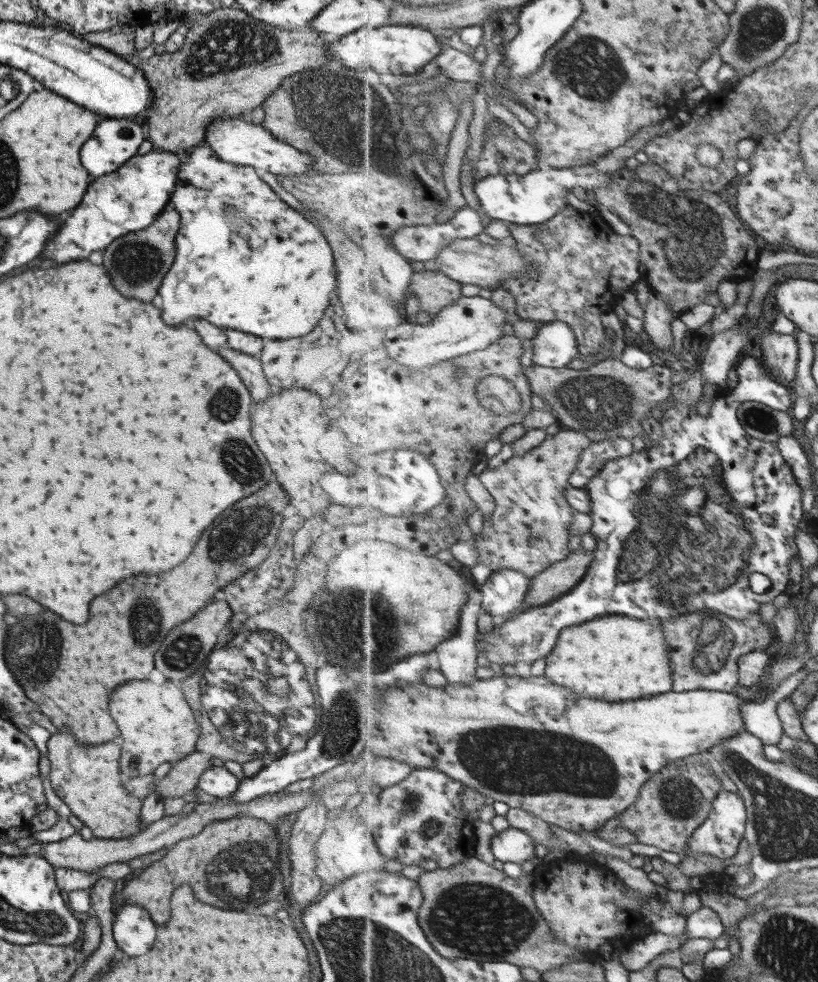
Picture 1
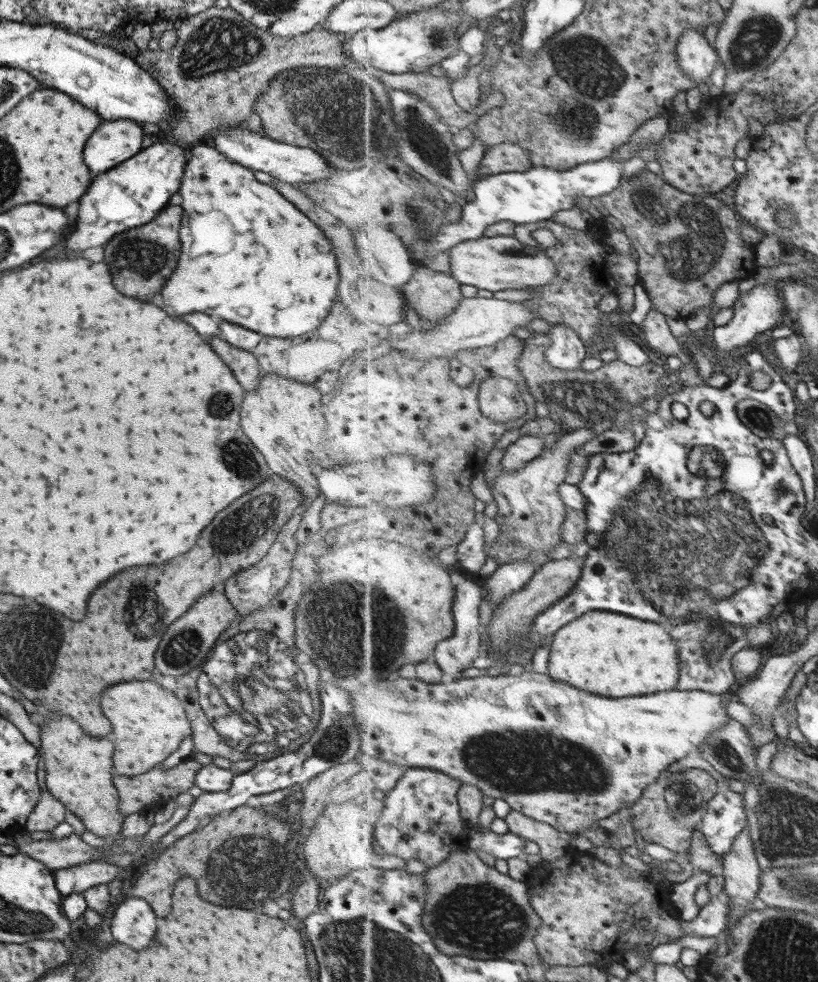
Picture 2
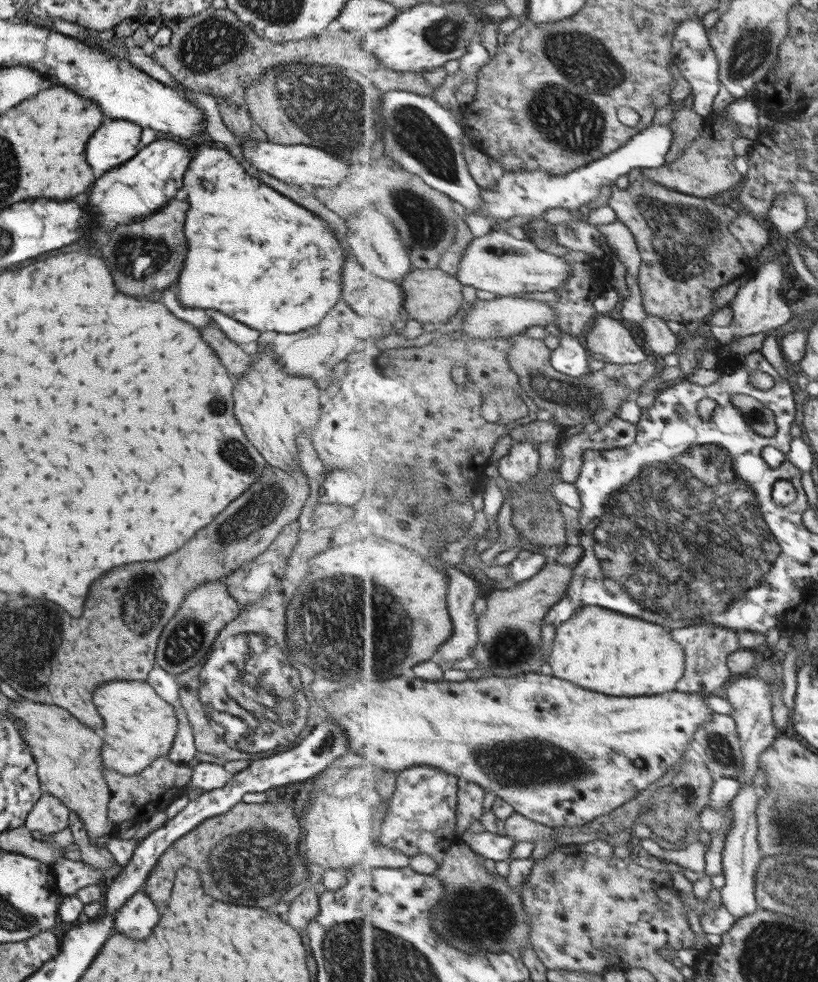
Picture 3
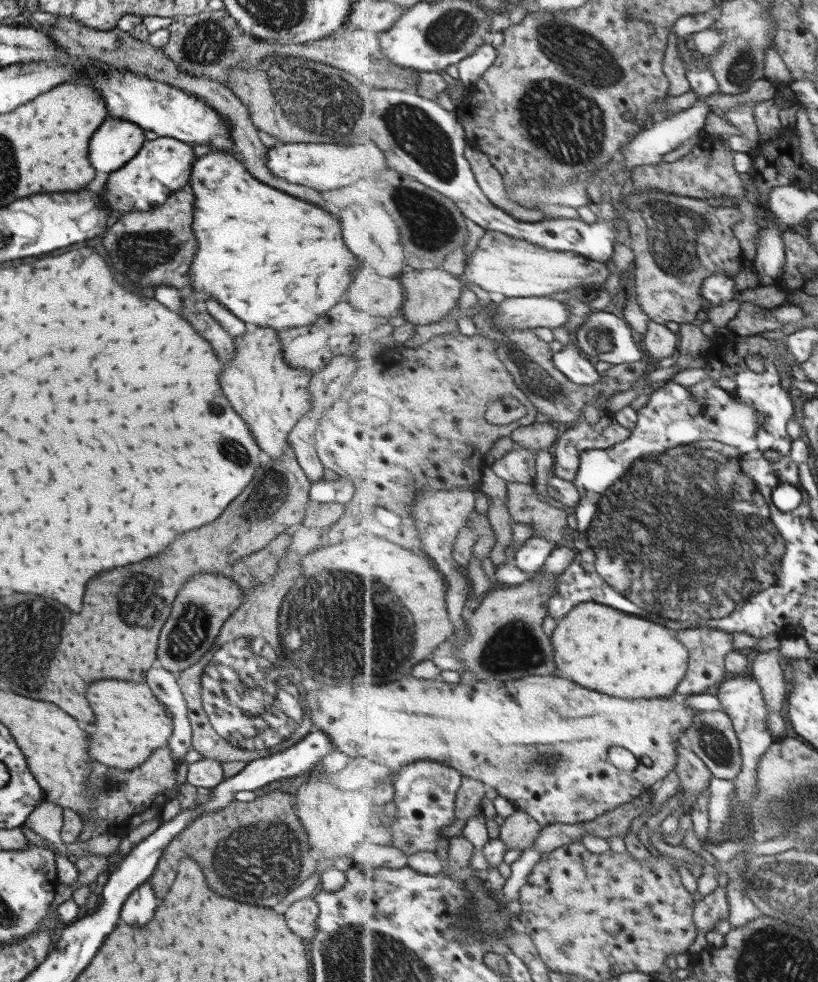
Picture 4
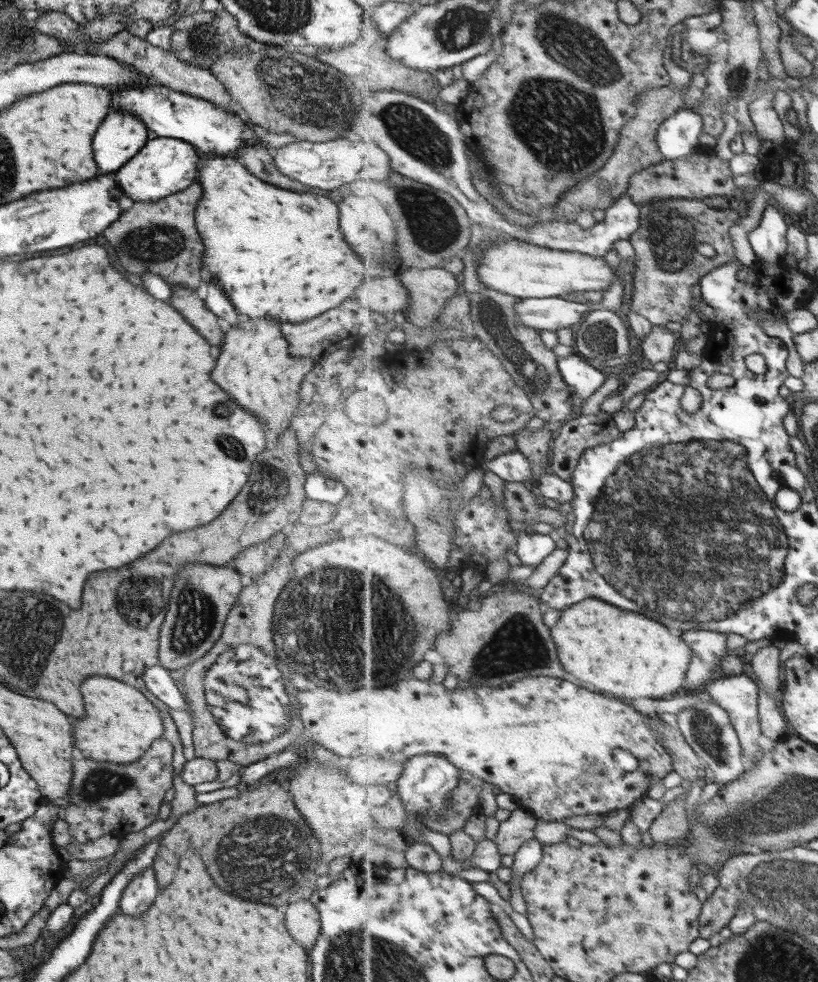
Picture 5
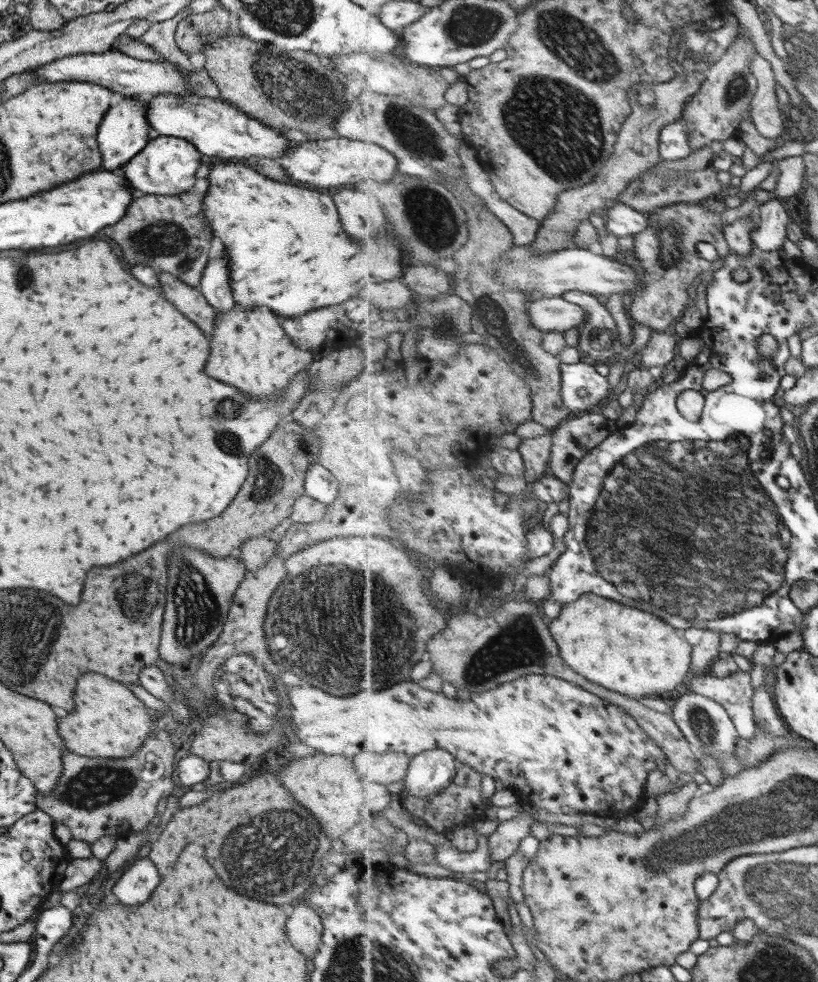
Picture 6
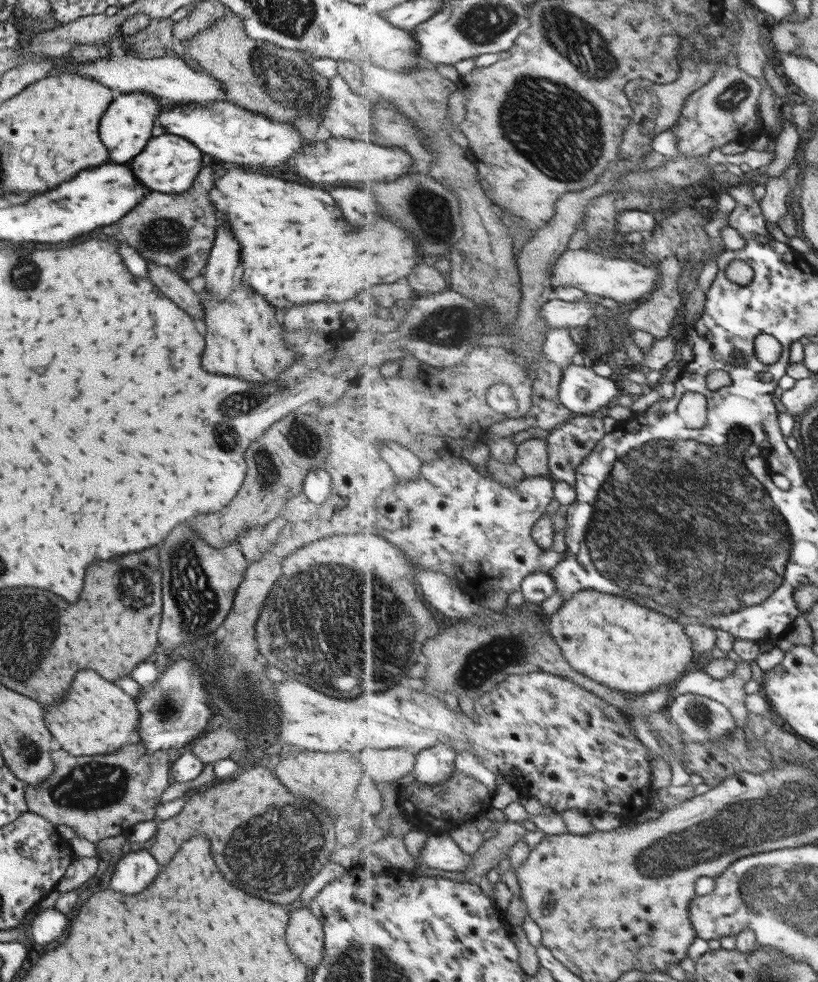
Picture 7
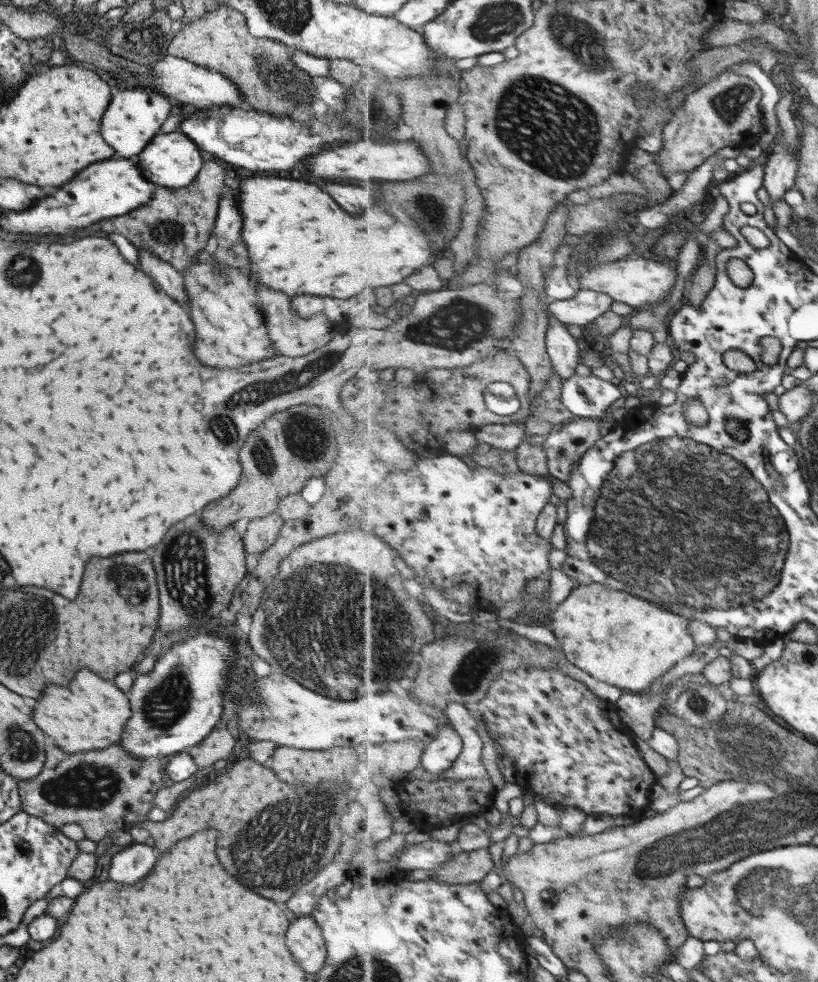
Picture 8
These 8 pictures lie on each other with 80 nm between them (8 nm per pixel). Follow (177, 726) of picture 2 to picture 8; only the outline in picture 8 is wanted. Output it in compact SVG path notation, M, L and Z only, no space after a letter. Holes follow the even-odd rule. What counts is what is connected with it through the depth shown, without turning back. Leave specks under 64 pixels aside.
M80 670L72 684L66 688L46 686L40 700L32 701L32 720L45 732L46 736L68 754L80 751L95 751L119 744L132 708L128 697L112 682L98 678L90 670Z

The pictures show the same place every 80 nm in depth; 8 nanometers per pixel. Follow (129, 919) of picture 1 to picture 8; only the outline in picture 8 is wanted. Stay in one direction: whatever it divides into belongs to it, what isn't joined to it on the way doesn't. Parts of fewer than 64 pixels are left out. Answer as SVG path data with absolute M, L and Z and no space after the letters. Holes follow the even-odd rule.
M133 842L112 856L110 860L110 878L126 884L134 884L152 870L156 854L151 843Z

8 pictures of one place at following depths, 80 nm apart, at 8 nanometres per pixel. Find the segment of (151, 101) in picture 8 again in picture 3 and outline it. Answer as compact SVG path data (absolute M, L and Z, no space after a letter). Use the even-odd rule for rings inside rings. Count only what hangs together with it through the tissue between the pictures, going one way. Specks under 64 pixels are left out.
M126 119L103 121L86 146L86 160L96 178L132 159L142 148L139 144L142 129Z

